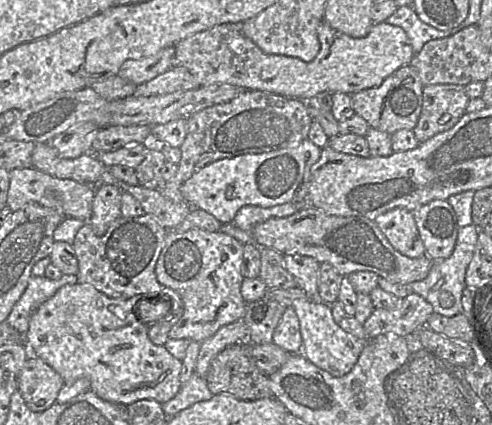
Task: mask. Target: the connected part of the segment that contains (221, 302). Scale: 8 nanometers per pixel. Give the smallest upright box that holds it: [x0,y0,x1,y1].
[155,229,248,342]

